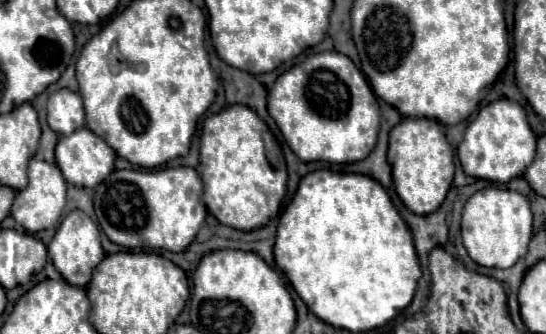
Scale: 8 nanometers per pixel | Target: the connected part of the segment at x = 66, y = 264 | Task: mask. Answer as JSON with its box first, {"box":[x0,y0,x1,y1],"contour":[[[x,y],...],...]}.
{"box":[47,210,105,288],"contour":[[[73,210],[67,214],[67,218],[61,222],[61,226],[57,228],[57,234],[53,236],[53,240],[47,246],[49,250],[49,258],[53,260],[53,266],[57,268],[57,272],[73,286],[85,288],[91,280],[91,272],[93,268],[103,260],[105,252],[101,248],[101,234],[99,228],[95,226],[95,222],[81,210]]]}

